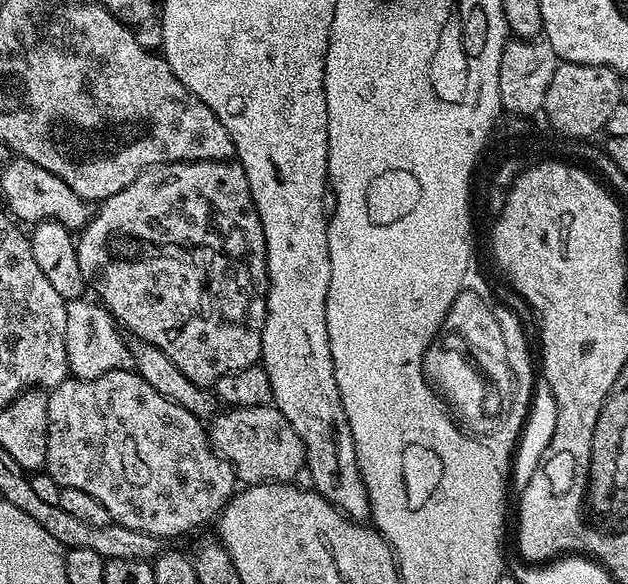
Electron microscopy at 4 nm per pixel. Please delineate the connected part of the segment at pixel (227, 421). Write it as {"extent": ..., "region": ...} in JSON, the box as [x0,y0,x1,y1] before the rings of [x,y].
{"extent":[210,406,305,483],"region":[[[276,406],[236,407],[224,412],[218,413],[210,423],[210,442],[213,449],[233,466],[240,483],[290,483],[300,471],[304,471],[305,445],[302,438]]]}

